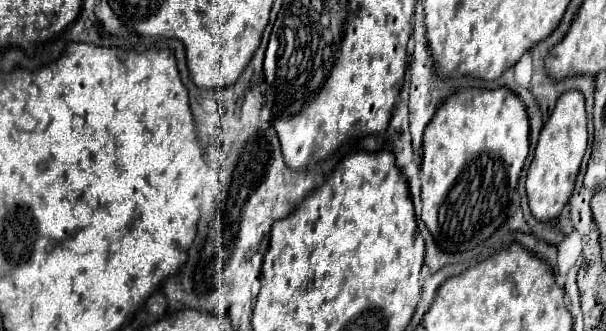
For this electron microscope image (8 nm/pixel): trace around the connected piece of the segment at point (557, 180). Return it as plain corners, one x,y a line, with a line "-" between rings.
566,91
556,101
552,115
548,117
548,121
544,123
544,127
540,131
534,159
528,169
528,179
526,179
528,205
530,205
532,215
538,221
556,219
560,215
562,207
568,203
582,157
586,153
586,145
588,145
588,133
586,133
584,95
580,91

